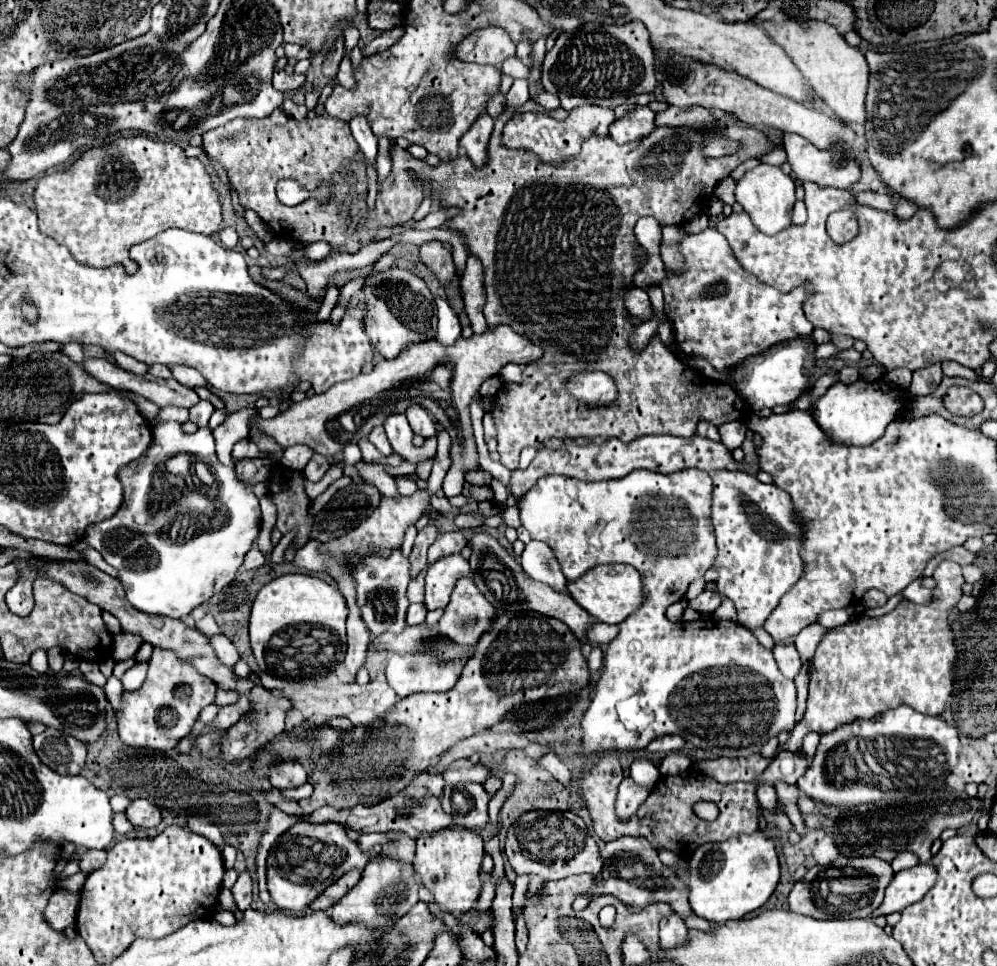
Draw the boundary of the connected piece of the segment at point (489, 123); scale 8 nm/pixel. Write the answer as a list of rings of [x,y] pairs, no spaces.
[[[483,112],[475,124],[471,124],[471,130],[465,132],[465,136],[461,138],[461,150],[473,160],[475,166],[483,166],[487,162],[487,144],[489,144],[489,136],[493,130],[493,118]]]

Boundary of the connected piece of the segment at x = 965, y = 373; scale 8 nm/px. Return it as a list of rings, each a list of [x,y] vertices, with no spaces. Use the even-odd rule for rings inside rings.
[[[943,362],[941,364],[943,366],[943,374],[945,376],[959,376],[959,378],[971,378],[973,381],[981,380],[978,376],[975,376],[975,372],[971,370],[971,368],[965,368],[965,366],[961,366],[961,364],[957,364],[957,362]]]

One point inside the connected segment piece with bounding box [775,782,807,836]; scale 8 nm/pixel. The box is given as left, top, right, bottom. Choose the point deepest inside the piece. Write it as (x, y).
(787, 795)

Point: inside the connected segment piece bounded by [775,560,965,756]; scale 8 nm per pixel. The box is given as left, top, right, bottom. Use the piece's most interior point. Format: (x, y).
(869, 665)

